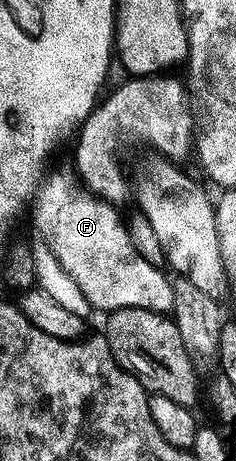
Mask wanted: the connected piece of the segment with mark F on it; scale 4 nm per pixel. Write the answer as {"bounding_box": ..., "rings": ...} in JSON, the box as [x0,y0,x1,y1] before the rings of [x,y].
{"bounding_box":[31,172,175,315],"rings":[[[72,172],[47,175],[31,211],[37,232],[44,237],[41,238],[43,245],[48,246],[58,263],[78,284],[93,311],[149,310],[171,315],[175,308],[175,292],[165,271],[154,264],[146,264],[146,260],[138,256],[125,219],[120,219],[117,209],[81,186],[79,177]]]}

